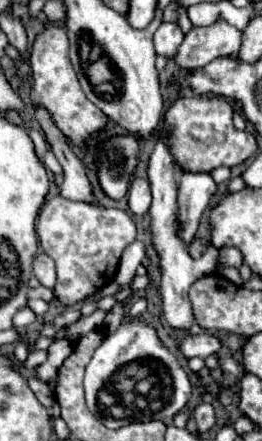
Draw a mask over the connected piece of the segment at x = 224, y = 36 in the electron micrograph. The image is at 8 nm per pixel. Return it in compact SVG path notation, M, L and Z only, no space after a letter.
M215 22L207 28L193 26L175 54L183 70L195 70L219 56L233 56L241 48L241 30L227 22Z

